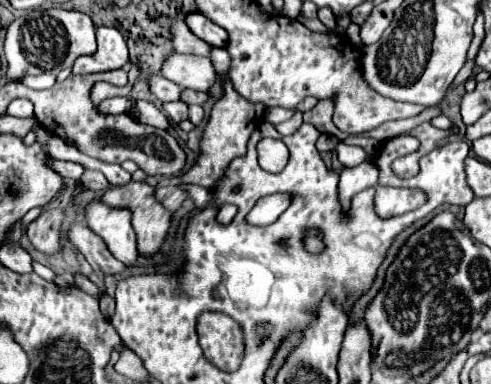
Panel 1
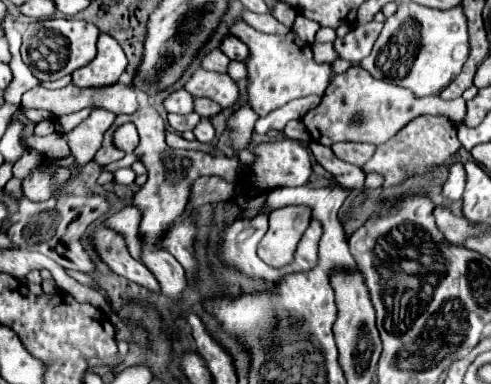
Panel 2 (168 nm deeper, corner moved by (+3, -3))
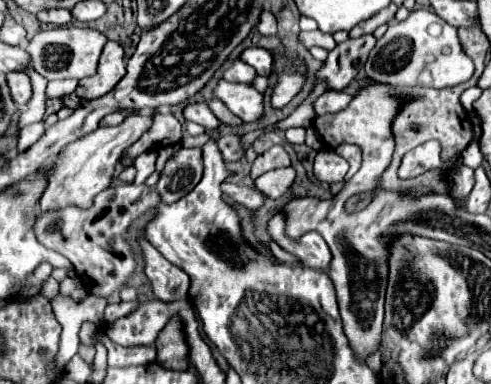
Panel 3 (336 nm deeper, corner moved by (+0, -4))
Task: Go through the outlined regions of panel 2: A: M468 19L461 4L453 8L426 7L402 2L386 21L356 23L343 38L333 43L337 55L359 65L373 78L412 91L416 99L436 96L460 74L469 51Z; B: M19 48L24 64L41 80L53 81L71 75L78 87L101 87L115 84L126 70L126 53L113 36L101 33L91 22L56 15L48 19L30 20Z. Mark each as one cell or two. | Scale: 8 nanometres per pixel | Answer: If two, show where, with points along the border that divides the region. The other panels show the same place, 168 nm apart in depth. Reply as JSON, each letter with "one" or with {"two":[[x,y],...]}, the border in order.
{"A":{"two":[[383,22],[383,26],[369,53],[359,64]]},"B":{"two":[[101,33],[96,39],[96,52],[92,59],[77,67],[70,74]]}}

